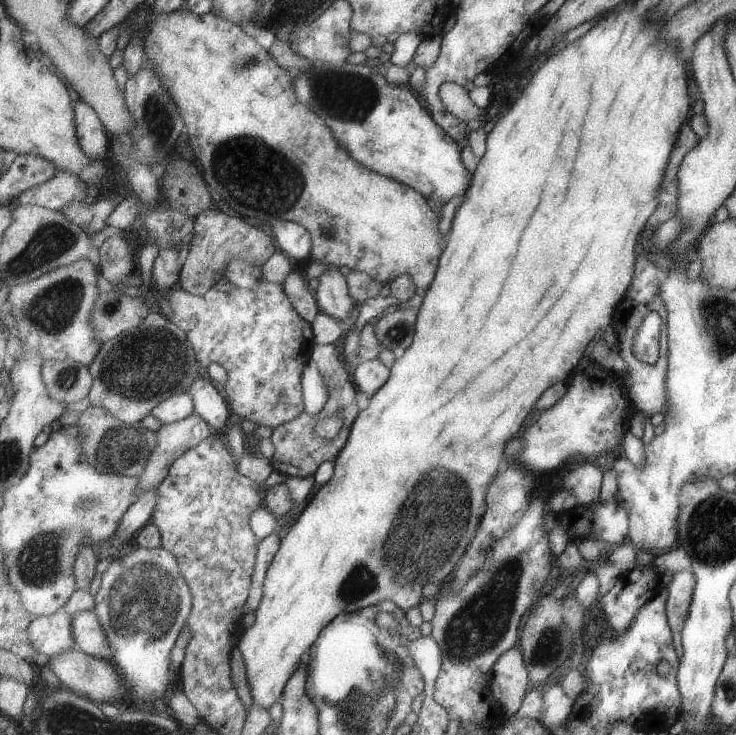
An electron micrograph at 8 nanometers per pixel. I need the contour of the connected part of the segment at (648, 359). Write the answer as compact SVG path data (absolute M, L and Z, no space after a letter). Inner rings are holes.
M654 311L649 312L640 325L638 334L635 337L633 349L635 355L643 363L653 364L658 360L660 324L662 324L662 318Z

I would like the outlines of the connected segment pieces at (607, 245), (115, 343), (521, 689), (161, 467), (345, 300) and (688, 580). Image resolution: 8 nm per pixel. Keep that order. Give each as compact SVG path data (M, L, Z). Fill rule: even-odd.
M629 1L628 3L622 4L622 6L618 6L615 9L606 12L604 16L596 19L595 26L593 26L584 36L575 42L572 42L572 44L568 44L564 49L558 50L556 54L546 59L546 62L544 62L538 71L532 75L532 80L530 80L530 83L526 86L526 88L524 88L522 94L519 95L520 98L512 104L512 107L504 110L498 118L489 122L486 139L487 151L485 152L485 156L480 160L478 169L473 176L473 185L470 187L466 198L464 198L464 202L459 206L458 211L456 212L448 245L445 248L445 253L441 256L441 267L437 272L437 279L431 284L431 287L427 292L427 296L424 298L422 303L422 307L420 308L421 314L419 316L419 323L417 326L418 340L416 340L416 344L414 344L412 348L409 348L406 351L406 354L401 359L398 358L396 364L392 368L393 371L391 379L388 381L388 384L384 386L384 388L381 388L372 397L370 408L367 408L360 413L360 416L357 418L356 424L352 429L352 434L350 435L348 444L339 454L336 462L337 467L334 478L332 478L328 484L325 484L317 492L315 497L310 501L310 504L305 508L305 511L298 518L297 523L289 530L288 535L286 535L282 540L281 548L268 571L268 575L266 576L264 597L260 607L258 608L258 612L256 612L256 623L246 630L238 646L244 654L244 661L248 670L250 686L252 686L254 702L259 705L271 710L274 704L281 699L281 696L285 694L285 690L289 686L289 682L300 670L303 662L307 660L311 648L317 643L322 631L324 631L330 623L333 623L334 620L336 620L341 614L361 611L362 609L367 609L368 607L376 607L386 601L397 602L399 607L402 607L406 612L408 612L410 608L419 606L422 602L424 602L424 600L426 600L424 597L424 590L426 590L426 586L428 586L430 582L432 582L432 584L437 584L442 588L447 584L447 582L452 581L452 578L456 575L457 568L459 567L458 564L460 564L460 562L462 562L462 558L466 556L466 552L468 552L470 544L472 544L472 542L474 542L474 538L478 536L481 524L485 519L486 511L488 510L486 494L486 490L488 490L488 488L486 488L486 484L490 484L492 480L497 478L496 474L498 474L498 464L500 464L500 460L502 460L502 452L504 452L504 448L506 448L508 440L512 440L512 438L520 432L520 428L522 428L522 424L524 424L526 416L534 410L537 400L540 399L547 391L546 388L550 388L550 386L554 386L557 382L566 380L566 378L574 372L574 368L580 364L580 360L582 360L582 356L584 356L584 352L586 352L588 344L592 342L592 338L596 338L596 336L600 338L600 336L603 336L605 328L614 320L614 313L618 308L619 302L624 298L624 295L626 294L628 287L631 285L631 280L634 276L635 260L637 257L635 250L639 234L642 232L642 228L646 228L648 217L657 207L657 190L659 189L663 172L668 164L668 159L672 147L674 146L675 138L677 137L681 126L686 123L688 118L690 118L688 116L688 112L690 112L690 108L693 106L693 103L688 99L688 82L686 81L685 62L679 57L677 47L668 45L659 36L659 30L663 27L663 25L661 23L654 25L651 22L651 19L648 19L650 24L646 24L644 14L636 14L633 8L634 4L634 1Z
M151 312L142 326L104 344L90 370L95 378L90 394L92 406L108 409L124 422L142 423L160 404L190 391L201 378L202 364L189 333L165 314Z
M518 646L508 649L494 663L494 682L503 691L502 706L512 717L517 714L528 692L529 672Z
M198 412L187 419L166 423L159 431L158 448L154 449L147 469L140 477L139 495L144 491L159 488L168 478L178 459L215 432L213 426Z
M328 266L327 272L321 276L320 287L316 290L321 309L337 319L346 321L354 316L356 299L352 298L348 280L337 266Z
M680 571L673 574L673 579L666 586L669 590L667 619L674 634L684 628L692 604L695 584L695 576L690 571Z

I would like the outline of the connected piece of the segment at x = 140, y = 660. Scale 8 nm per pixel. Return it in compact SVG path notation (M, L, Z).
M140 546L133 553L112 562L108 571L101 576L96 594L96 611L109 634L115 652L115 664L126 678L132 702L153 706L156 700L166 696L168 686L174 682L171 672L173 650L177 647L182 632L186 630L194 606L193 592L182 572L181 561L164 546L157 549Z

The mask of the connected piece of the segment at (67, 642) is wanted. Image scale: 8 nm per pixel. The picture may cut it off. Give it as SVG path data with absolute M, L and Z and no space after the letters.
M66 610L53 615L40 615L30 629L31 639L40 653L53 658L80 648L74 629L75 616Z

